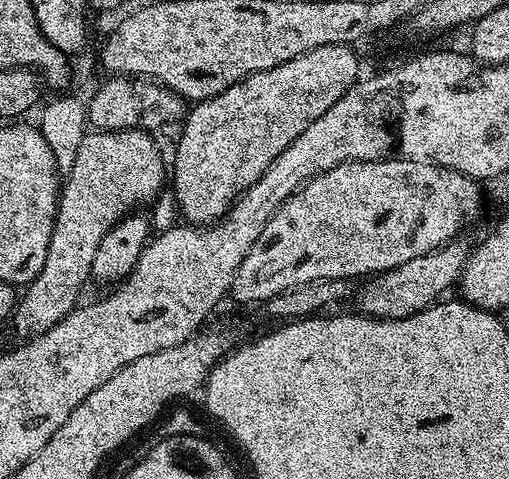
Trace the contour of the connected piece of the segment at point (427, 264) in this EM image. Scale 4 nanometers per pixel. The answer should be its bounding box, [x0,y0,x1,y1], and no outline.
[356,239,468,319]

